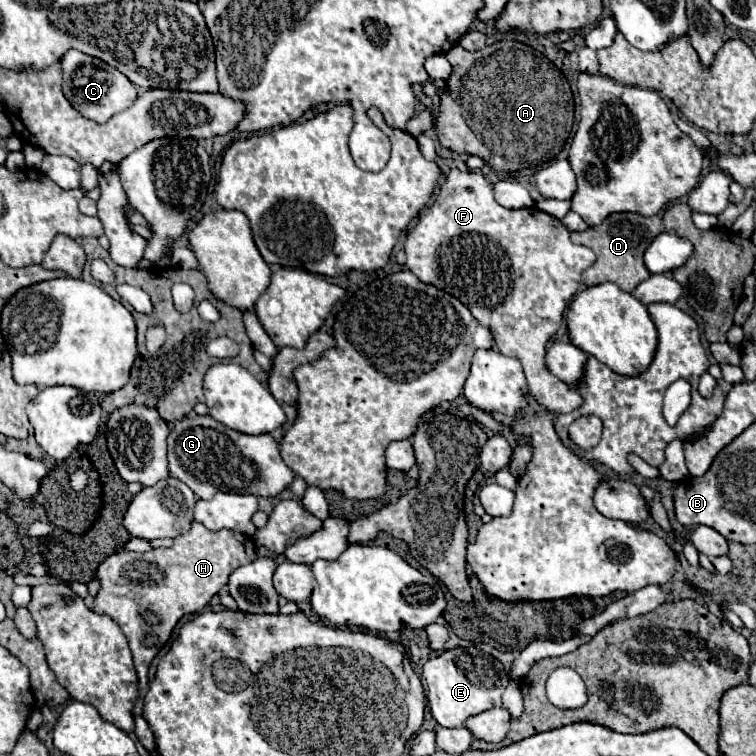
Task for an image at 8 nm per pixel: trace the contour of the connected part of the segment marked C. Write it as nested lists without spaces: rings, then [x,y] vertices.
[[[68,50],[60,62],[62,62],[62,76],[64,76],[64,82],[62,82],[64,96],[82,116],[94,122],[100,122],[100,124],[108,122],[116,112],[130,108],[138,98],[134,84],[126,76],[120,76],[116,68],[112,68],[110,64],[104,64],[100,58],[88,56],[80,50]]]

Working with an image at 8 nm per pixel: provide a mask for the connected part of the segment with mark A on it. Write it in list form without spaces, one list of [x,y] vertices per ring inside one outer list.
[[[498,40],[498,42],[488,44],[488,46],[484,46],[482,50],[476,50],[476,52],[468,52],[460,44],[456,44],[446,54],[446,58],[450,60],[454,70],[452,70],[452,76],[448,78],[448,82],[446,82],[446,90],[440,94],[440,114],[436,118],[436,134],[438,134],[440,144],[446,150],[452,150],[456,154],[478,156],[478,158],[488,162],[498,172],[516,172],[516,170],[524,170],[524,168],[532,168],[532,166],[542,166],[542,164],[554,160],[560,154],[560,150],[564,148],[564,144],[566,144],[566,140],[570,136],[572,124],[574,124],[574,96],[572,96],[570,84],[564,78],[564,74],[544,54],[540,54],[538,50],[534,50],[528,44],[522,44],[518,40]]]

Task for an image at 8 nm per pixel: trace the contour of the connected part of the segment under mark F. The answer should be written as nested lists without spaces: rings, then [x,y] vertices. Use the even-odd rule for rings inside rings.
[[[454,168],[432,208],[408,232],[404,252],[410,272],[460,298],[472,316],[492,330],[496,348],[504,356],[520,360],[530,400],[558,414],[572,412],[582,404],[582,396],[544,366],[546,342],[560,328],[564,308],[580,288],[580,272],[596,260],[592,250],[570,242],[570,232],[558,218],[538,208],[508,210],[494,200],[492,184],[482,174],[464,174]]]

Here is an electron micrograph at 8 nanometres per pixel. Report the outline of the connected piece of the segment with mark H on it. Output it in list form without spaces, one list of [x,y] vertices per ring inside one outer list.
[[[194,522],[190,532],[174,540],[172,548],[154,548],[144,554],[120,550],[98,566],[100,590],[94,600],[94,612],[106,614],[118,622],[128,638],[140,680],[140,696],[134,704],[134,716],[142,714],[144,696],[148,692],[148,666],[158,650],[168,642],[176,622],[184,614],[202,612],[210,598],[228,584],[228,576],[252,560],[256,560],[256,546],[250,536],[226,528],[212,532]]]

